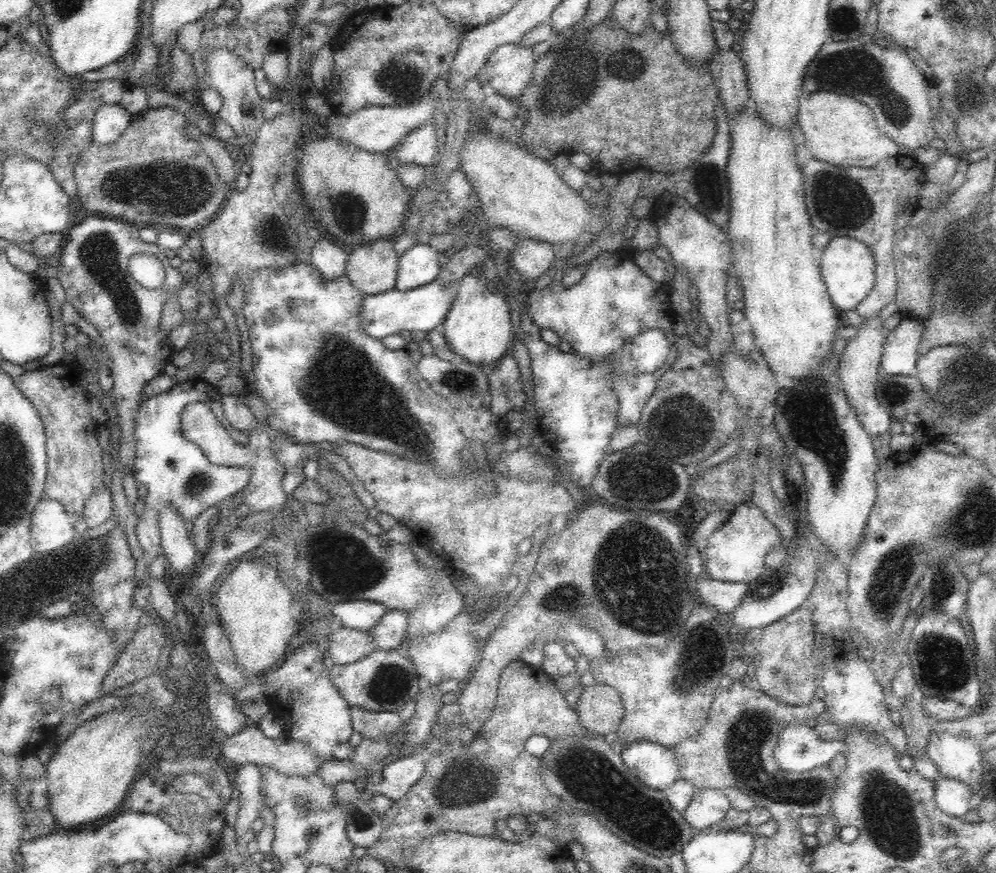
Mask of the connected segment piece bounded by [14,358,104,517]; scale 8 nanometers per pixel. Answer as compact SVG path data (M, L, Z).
M65 358L51 366L25 371L14 382L32 401L45 427L48 462L44 498L58 501L66 512L78 517L88 497L104 485L103 450L96 440L101 425L89 414L90 394L84 366L76 359Z

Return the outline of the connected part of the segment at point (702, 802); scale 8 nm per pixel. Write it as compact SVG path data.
M697 789L683 817L694 830L703 831L723 820L730 808L729 798L723 790Z

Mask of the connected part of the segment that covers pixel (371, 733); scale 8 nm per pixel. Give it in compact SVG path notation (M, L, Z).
M351 707L350 713L353 731L369 739L401 732L404 727L399 712L374 712L362 707Z

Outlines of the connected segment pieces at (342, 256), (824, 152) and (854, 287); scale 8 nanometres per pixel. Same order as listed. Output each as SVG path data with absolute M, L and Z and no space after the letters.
M328 238L319 239L313 242L308 262L322 279L332 281L346 275L348 255L344 249L328 241Z
M826 90L812 94L803 91L798 104L798 124L801 145L811 151L813 159L836 167L868 169L898 155L897 143L880 134L874 111L852 96Z
M848 236L830 240L825 250L818 254L821 276L836 308L843 312L854 310L870 294L875 284L875 260L872 250L864 241Z

